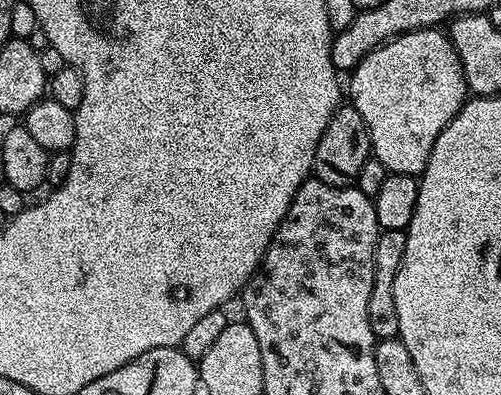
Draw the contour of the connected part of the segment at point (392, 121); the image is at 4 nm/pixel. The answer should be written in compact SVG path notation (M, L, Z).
M440 29L416 30L398 38L392 38L378 50L372 50L365 59L355 67L347 78L347 94L351 104L363 116L369 129L369 144L372 157L383 164L390 174L411 174L420 176L425 171L431 148L447 124L467 101L467 89L460 58L456 48L450 42L448 33Z

